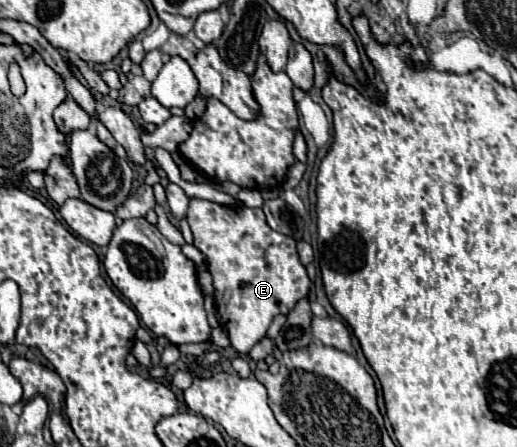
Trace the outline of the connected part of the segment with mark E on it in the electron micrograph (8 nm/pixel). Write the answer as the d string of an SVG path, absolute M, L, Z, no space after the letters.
M192 200L188 224L194 234L194 246L210 262L220 324L226 328L232 348L248 354L264 338L272 318L288 314L310 290L310 278L298 260L296 240L274 232L262 208L246 208L242 204L220 206L206 200Z

